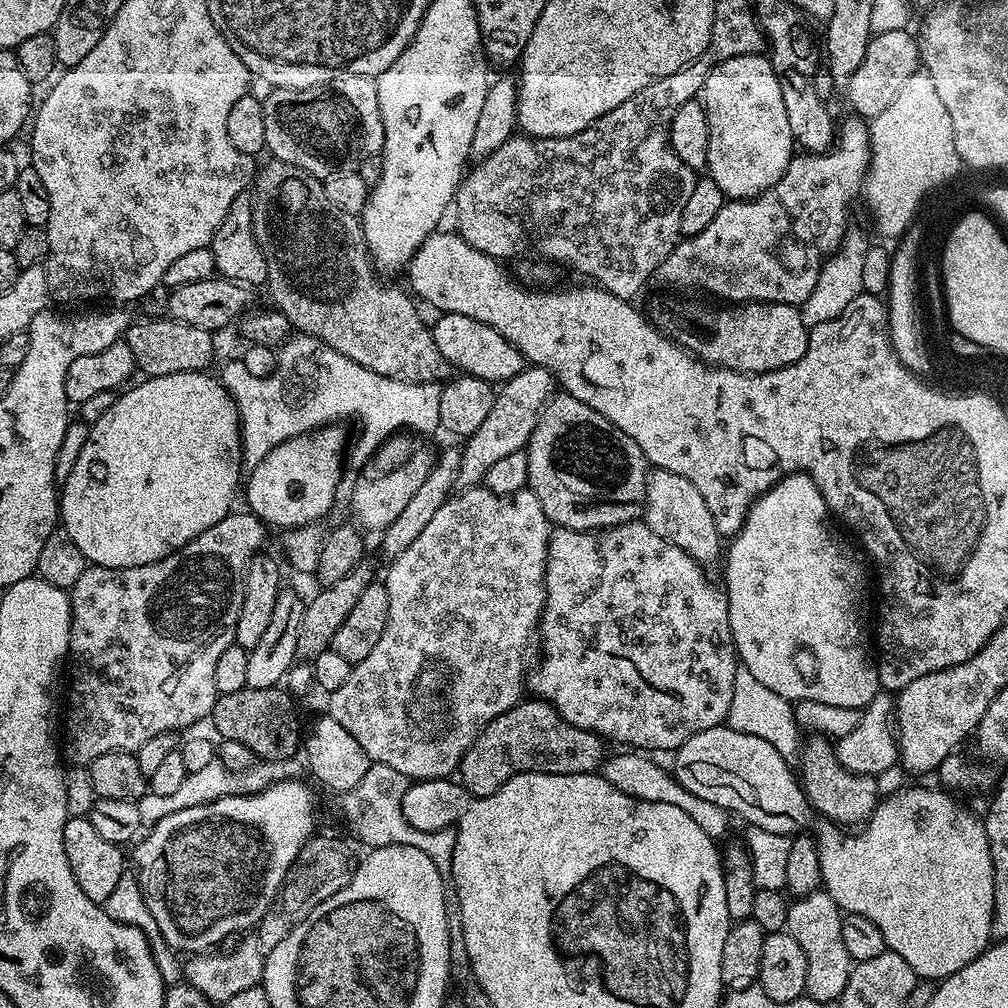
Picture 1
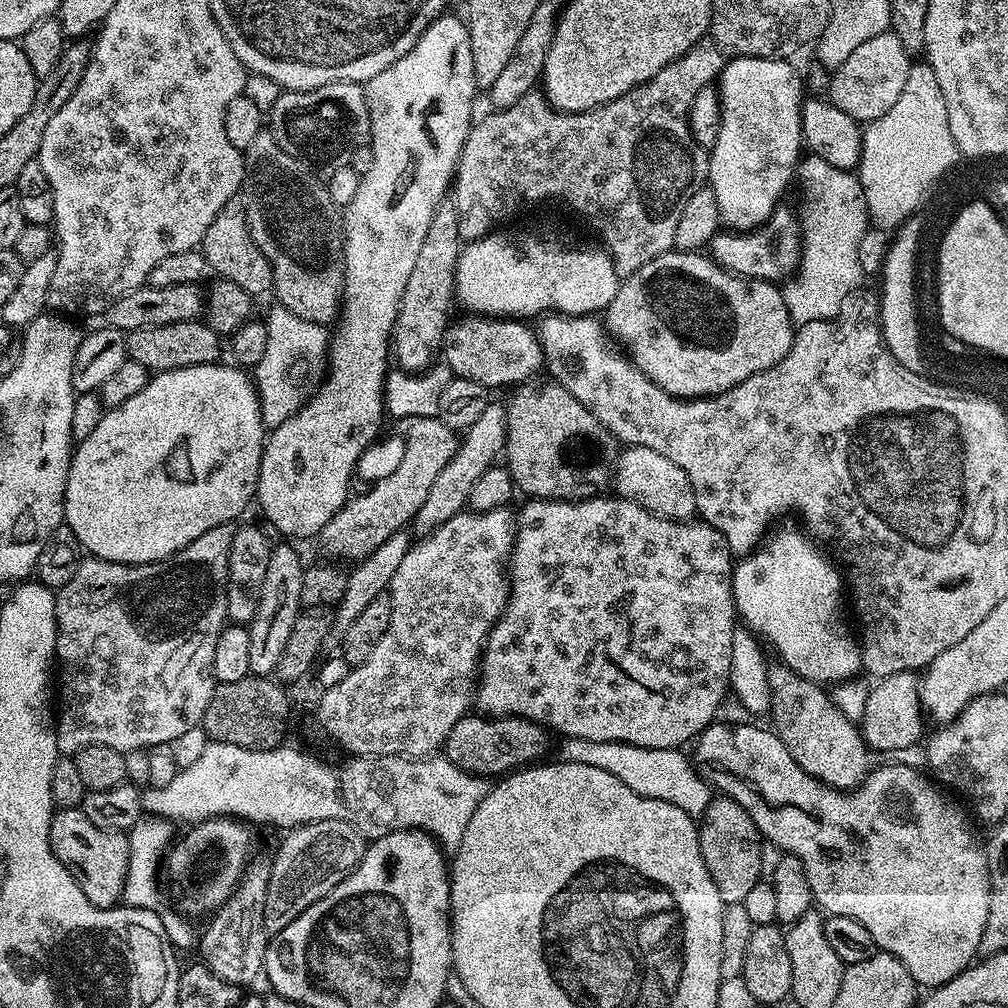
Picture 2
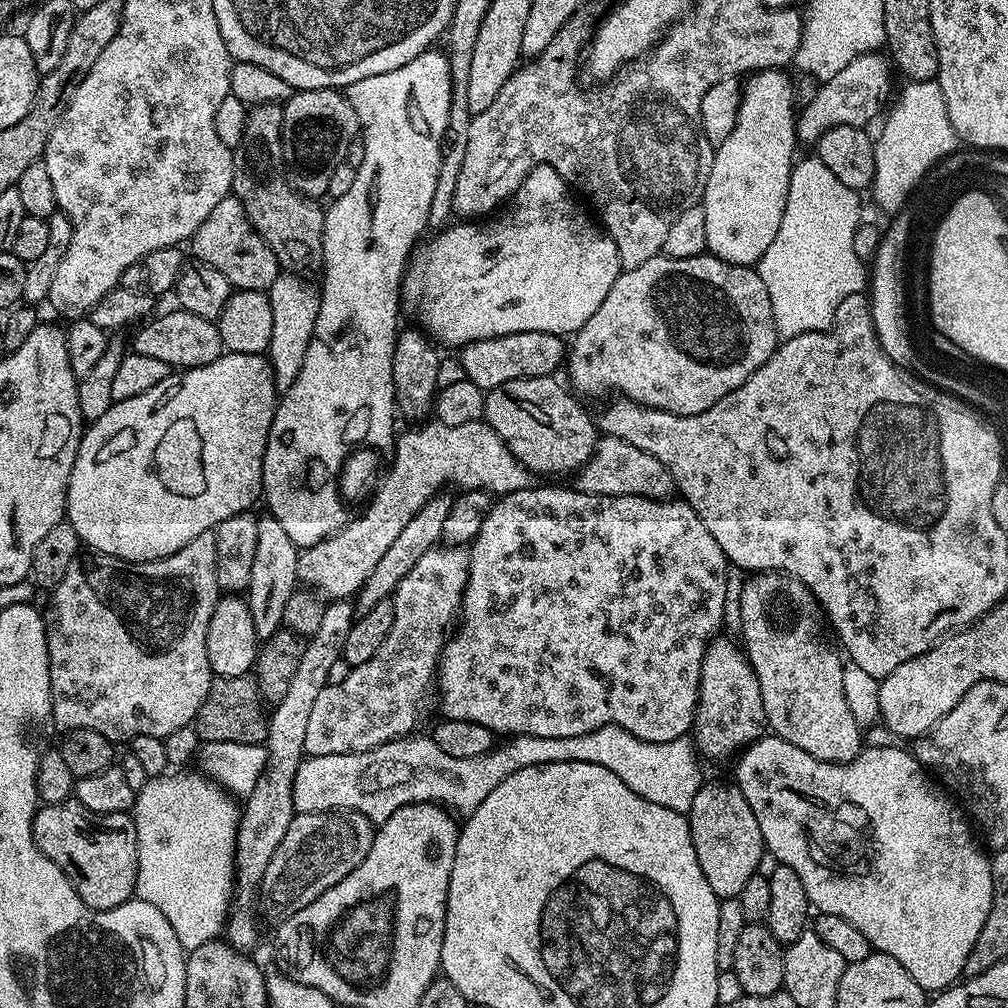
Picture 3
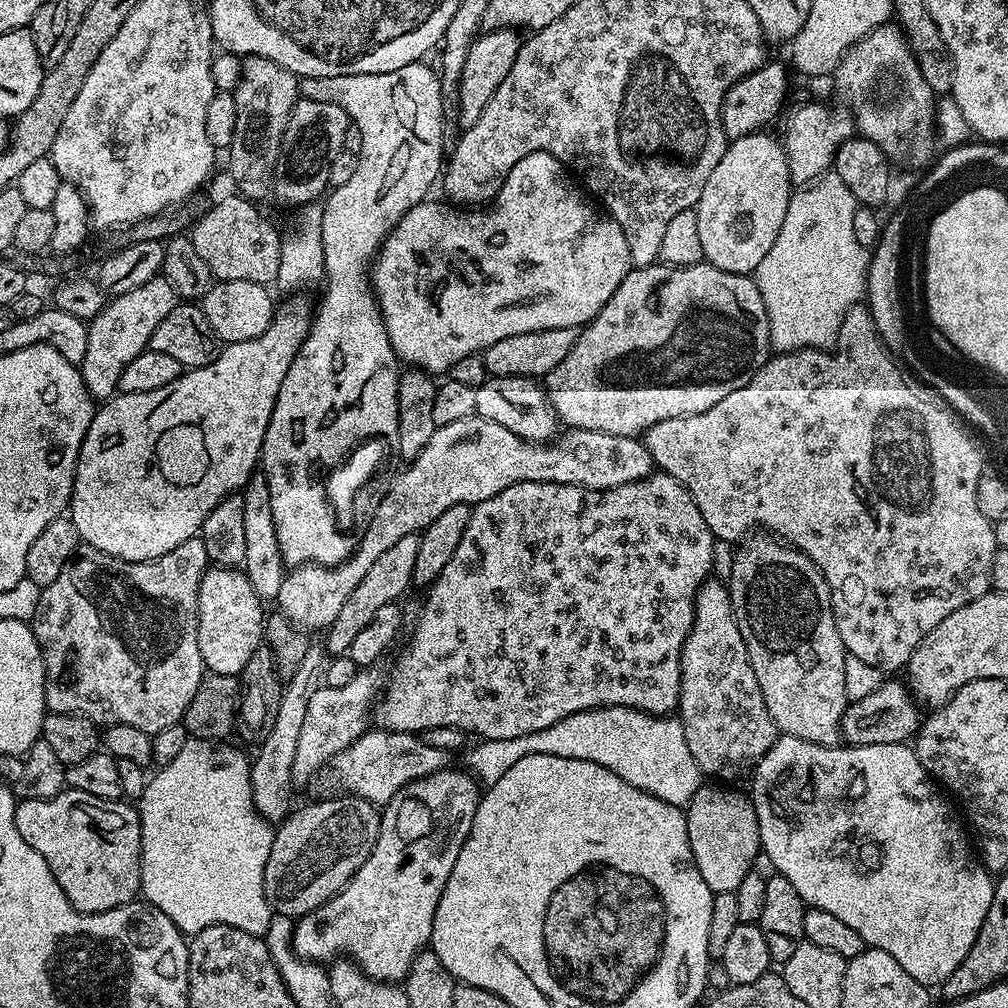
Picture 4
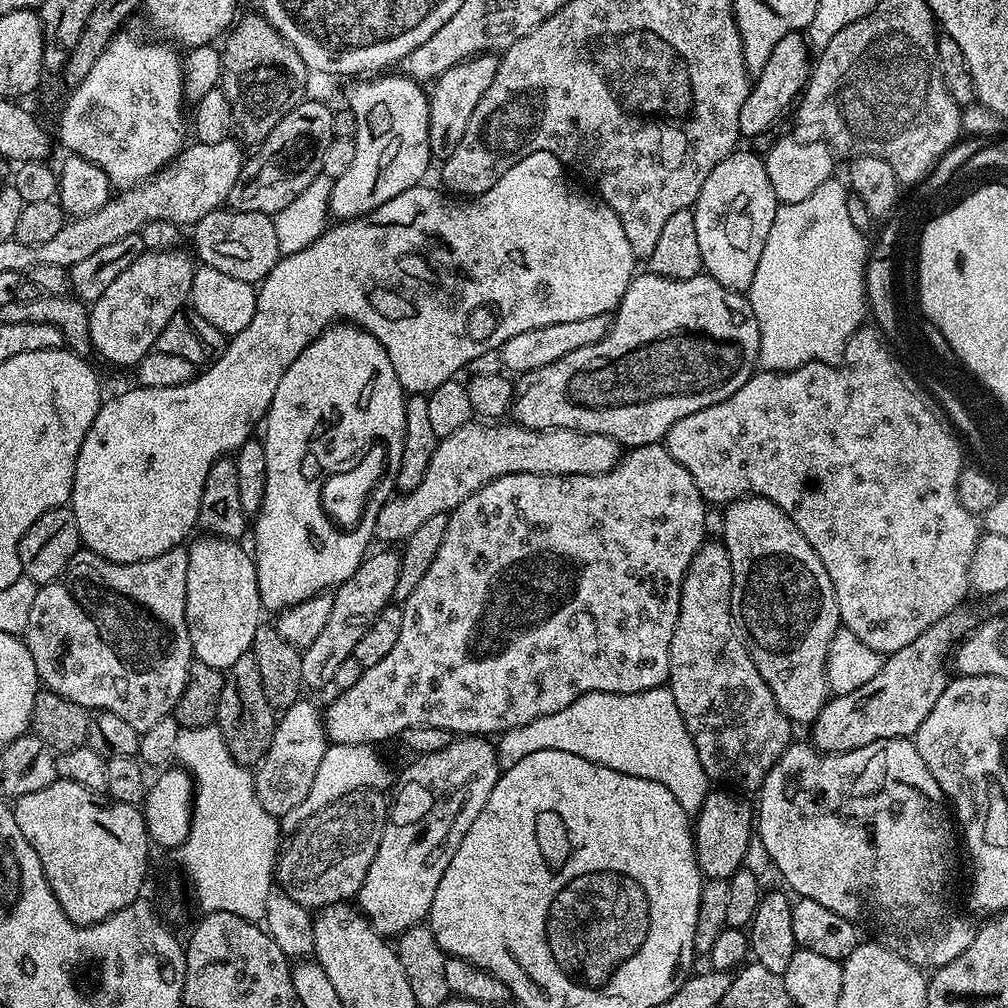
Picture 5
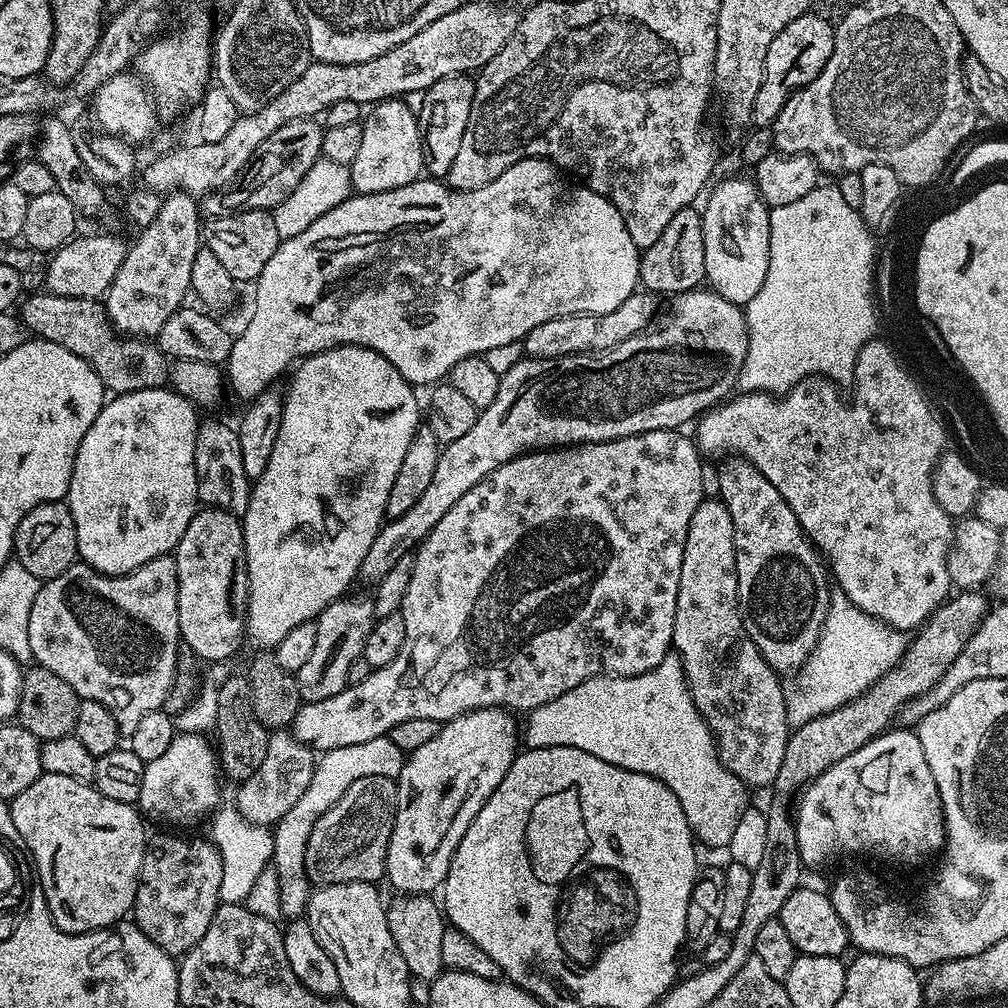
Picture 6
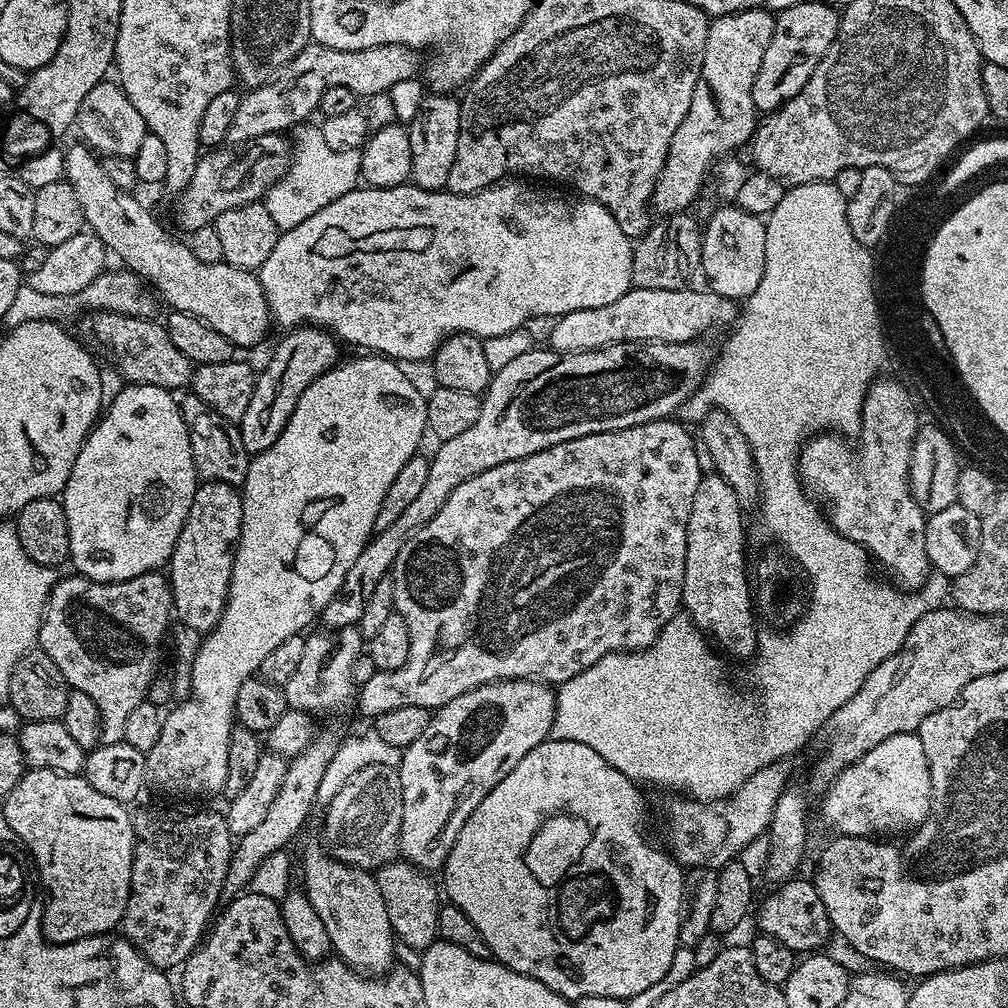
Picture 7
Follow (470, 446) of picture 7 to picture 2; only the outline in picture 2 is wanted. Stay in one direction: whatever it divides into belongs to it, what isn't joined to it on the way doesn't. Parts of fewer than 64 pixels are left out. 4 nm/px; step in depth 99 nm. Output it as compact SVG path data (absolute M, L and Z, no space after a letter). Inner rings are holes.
M673 250L663 252L658 258L646 262L642 270L627 277L621 283L620 288L614 294L614 302L606 309L606 331L613 341L630 357L636 369L650 382L657 384L666 394L675 396L677 400L702 400L709 396L720 396L728 392L734 386L746 382L754 374L762 374L762 370L770 370L790 354L790 346L794 335L794 325L790 314L786 310L783 291L771 280L747 280L744 276L735 276L732 272L726 272L714 260L700 252L681 252Z

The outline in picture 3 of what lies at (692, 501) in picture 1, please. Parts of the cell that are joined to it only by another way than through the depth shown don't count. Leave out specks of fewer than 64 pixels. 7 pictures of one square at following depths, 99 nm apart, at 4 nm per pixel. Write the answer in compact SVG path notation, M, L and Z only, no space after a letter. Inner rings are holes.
M613 436L597 439L595 454L586 461L575 480L576 491L589 492L595 496L645 496L651 500L667 500L674 492L670 470L666 470L666 466L662 466L654 454L646 454L646 450L638 450L638 446L630 446L630 442L622 442Z

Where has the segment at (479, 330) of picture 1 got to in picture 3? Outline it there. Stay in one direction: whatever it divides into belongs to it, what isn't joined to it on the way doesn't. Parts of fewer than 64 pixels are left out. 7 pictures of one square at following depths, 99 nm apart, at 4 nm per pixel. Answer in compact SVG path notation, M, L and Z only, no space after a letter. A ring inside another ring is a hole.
M526 330L498 338L472 340L459 349L458 359L462 362L464 379L474 382L474 386L487 390L494 386L502 386L502 382L518 378L553 375L557 371L555 368L565 363L566 344L561 337L549 332Z

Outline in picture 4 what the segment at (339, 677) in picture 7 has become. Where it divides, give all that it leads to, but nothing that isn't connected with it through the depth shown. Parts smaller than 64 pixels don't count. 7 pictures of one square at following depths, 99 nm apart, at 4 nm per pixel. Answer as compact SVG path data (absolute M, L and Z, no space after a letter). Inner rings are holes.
M419 535L401 538L396 545L390 546L390 550L386 550L386 554L381 554L375 560L374 566L370 566L366 578L358 582L358 587L350 593L350 598L346 598L346 602L342 605L338 618L334 618L332 625L326 629L326 637L328 636L326 648L332 656L345 655L350 642L354 642L354 637L373 620L374 613L382 606L397 603L401 599L399 596L410 588L414 574L414 558L418 558L419 542Z

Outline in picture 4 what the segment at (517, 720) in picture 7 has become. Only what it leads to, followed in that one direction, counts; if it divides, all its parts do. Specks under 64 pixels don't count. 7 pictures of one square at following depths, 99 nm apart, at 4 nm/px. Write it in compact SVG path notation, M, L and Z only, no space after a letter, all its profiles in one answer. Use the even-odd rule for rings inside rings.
M455 766L418 778L396 792L389 804L383 805L378 842L370 858L362 862L354 878L337 896L295 921L292 930L295 952L313 962L351 957L358 962L360 971L376 980L403 981L414 958L429 947L438 898L446 886L446 878L450 878L450 870L454 870L454 862L458 862L458 850L462 850L462 842L470 834L481 795L476 777L467 770L459 772Z

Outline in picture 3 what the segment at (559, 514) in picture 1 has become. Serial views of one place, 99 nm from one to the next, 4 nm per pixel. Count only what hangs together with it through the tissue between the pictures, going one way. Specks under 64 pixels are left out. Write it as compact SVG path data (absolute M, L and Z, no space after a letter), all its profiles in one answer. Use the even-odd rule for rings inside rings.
M555 375L518 378L487 389L484 397L484 420L508 443L518 462L533 474L579 473L596 452L597 421L588 417L587 410L579 404L581 401L556 379Z

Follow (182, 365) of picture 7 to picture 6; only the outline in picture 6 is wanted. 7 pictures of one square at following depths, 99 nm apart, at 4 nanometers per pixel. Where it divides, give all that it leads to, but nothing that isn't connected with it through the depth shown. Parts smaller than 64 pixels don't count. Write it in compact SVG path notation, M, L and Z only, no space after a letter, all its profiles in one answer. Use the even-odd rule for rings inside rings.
M47 290L28 294L19 301L18 319L33 337L49 340L70 354L78 354L98 374L105 389L113 395L163 387L168 381L169 359L159 347L144 338L123 338L108 320L100 300L66 298Z

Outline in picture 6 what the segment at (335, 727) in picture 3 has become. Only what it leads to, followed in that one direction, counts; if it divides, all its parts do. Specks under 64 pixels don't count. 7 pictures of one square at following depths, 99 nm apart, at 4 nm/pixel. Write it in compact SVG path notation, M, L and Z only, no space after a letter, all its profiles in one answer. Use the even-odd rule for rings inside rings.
M276 730L269 735L266 746L266 759L258 766L255 774L250 774L239 785L234 806L251 824L274 826L282 818L282 814L290 811L290 806L302 798L306 786L310 786L310 778L316 769L317 757L312 749L306 747L292 737L291 731Z

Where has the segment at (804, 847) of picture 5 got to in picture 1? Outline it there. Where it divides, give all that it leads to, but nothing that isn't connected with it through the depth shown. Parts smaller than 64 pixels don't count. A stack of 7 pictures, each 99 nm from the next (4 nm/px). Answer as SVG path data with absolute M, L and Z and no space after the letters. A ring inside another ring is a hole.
M721 726L694 734L680 748L675 749L675 756L674 775L686 791L698 794L698 798L706 798L706 802L714 802L714 806L723 808L729 814L737 812L742 819L749 820L748 824L753 828L791 837L803 833L807 829L804 827L814 817L814 809L808 802L808 795L804 793L793 765L784 760L782 754L778 754L778 750L766 742L766 738L742 734L733 728ZM939 787L936 788L904 788L901 792L894 793L893 796L885 795L863 825L862 831L864 833L861 836L847 836L844 833L847 831L841 825L823 818L817 819L816 832L814 831L816 849L820 859L820 882L823 891L828 892L830 898L834 898L841 913L870 918L870 922L874 922L874 926L878 926L878 930L882 930L882 938L887 951L897 952L899 956L906 958L909 966L916 971L917 977L928 982L939 982L948 976L953 976L958 970L962 970L962 966L974 962L974 958L982 955L993 939L992 911L988 909L988 892L994 892L994 866L992 865L990 842L984 829L984 821L979 815L976 817L970 809L963 808L952 797L955 795L949 794Z

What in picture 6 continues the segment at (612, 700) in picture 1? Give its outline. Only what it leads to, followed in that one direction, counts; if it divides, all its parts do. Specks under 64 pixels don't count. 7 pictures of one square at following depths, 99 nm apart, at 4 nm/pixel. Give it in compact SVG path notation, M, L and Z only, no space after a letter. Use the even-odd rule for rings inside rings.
M667 428L666 430L650 430L646 434L634 434L617 440L603 440L597 444L581 444L569 447L567 450L533 450L523 456L515 456L510 462L498 466L498 470L486 474L486 478L482 478L482 482L470 486L470 490L466 490L466 494L462 494L462 498L458 498L458 502L454 502L454 506L450 506L450 510L446 510L446 514L439 520L438 526L434 526L434 530L430 530L428 537L420 541L412 556L410 584L406 586L406 598L402 598L400 603L400 613L406 622L406 642L402 642L402 650L398 650L398 658L394 658L394 662L390 662L390 666L372 669L366 682L349 684L348 687L330 698L301 703L298 714L294 714L290 725L292 737L312 749L313 753L323 754L330 750L339 750L341 746L354 746L357 742L370 742L370 738L386 736L390 730L394 730L394 726L398 726L398 722L407 722L409 718L434 718L443 722L452 720L455 716L465 716L466 713L479 708L503 708L516 714L527 714L546 702L554 702L562 694L566 694L566 690L574 690L574 686L578 686L583 680L588 680L592 676L605 674L637 676L654 670L654 666L658 666L658 662L662 662L662 658L666 658L672 648L674 610L678 606L678 578L682 578L682 554L686 550L686 534L690 530L690 518L694 518L694 510L698 510L698 506L706 498L702 492L701 481L702 466L705 461L695 443L689 437L687 440L682 433L683 431Z

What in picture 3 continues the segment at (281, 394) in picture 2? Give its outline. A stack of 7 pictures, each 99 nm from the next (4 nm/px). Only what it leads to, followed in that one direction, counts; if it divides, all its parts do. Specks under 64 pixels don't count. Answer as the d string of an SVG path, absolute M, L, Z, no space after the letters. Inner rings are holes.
M281 274L266 292L273 314L273 329L266 355L268 363L272 365L276 387L280 390L287 390L294 378L298 378L298 370L302 370L306 346L310 346L314 322L320 309L319 291L315 287L312 289L304 280L307 279L300 274Z

